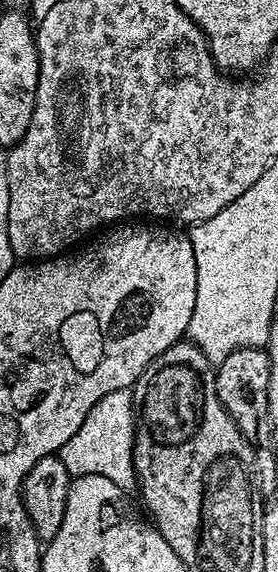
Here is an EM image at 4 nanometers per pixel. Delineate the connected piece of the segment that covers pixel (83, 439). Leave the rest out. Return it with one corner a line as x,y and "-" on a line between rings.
131,389
110,391
110,395
102,395
94,407
90,407
90,415
82,419
82,427
66,439
58,456
62,459
62,467
72,474
73,478
86,475
102,475
102,479
110,479
110,483
118,483
126,491
137,488
136,468
132,458
132,448
136,445
136,413
132,409

